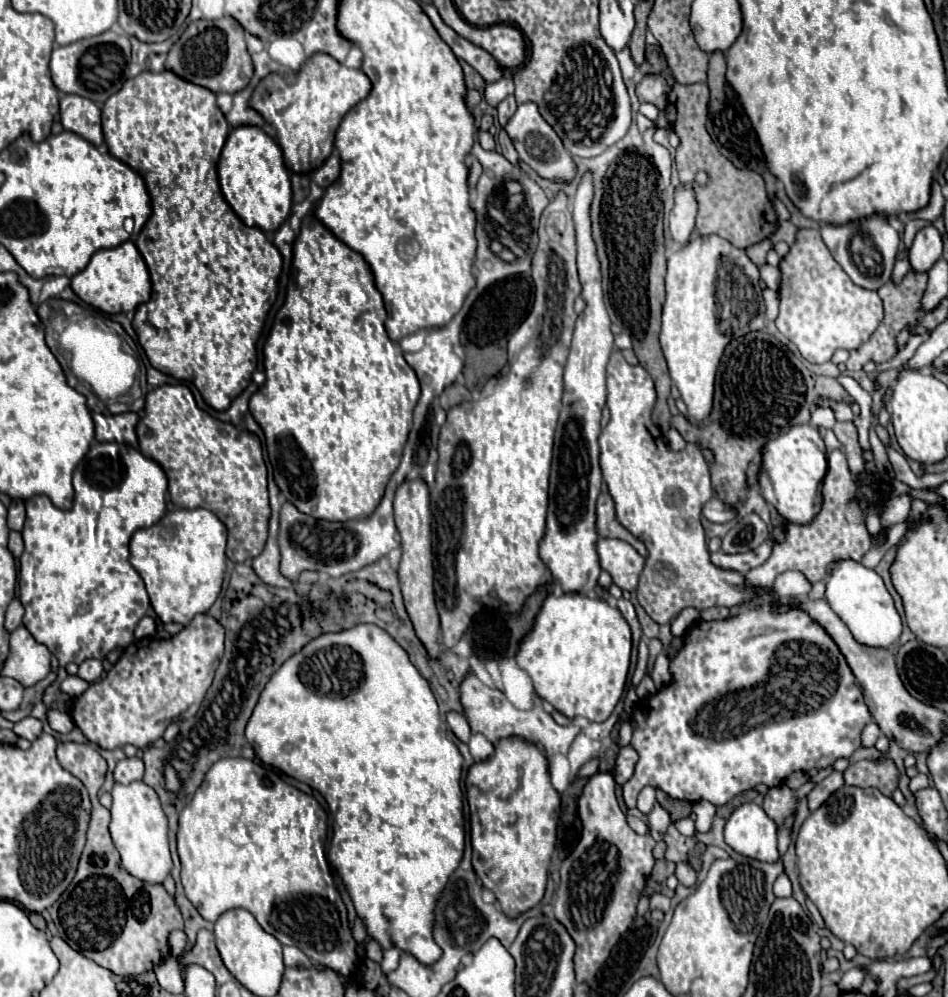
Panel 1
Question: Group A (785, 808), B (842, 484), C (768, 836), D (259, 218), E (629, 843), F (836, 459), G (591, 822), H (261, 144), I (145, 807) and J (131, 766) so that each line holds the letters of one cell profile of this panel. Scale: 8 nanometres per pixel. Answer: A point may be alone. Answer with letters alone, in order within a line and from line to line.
A
B F
C
D H
E G
I
J

